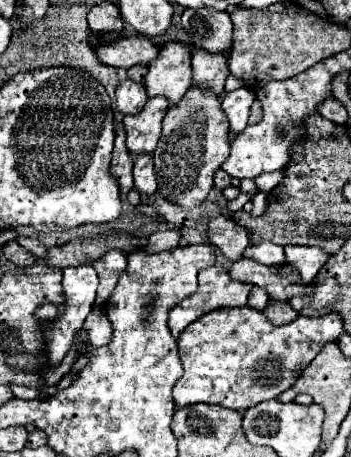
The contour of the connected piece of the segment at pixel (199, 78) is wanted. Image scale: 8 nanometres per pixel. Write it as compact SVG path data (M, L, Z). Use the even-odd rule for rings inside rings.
M200 48L192 50L192 68L194 68L194 84L210 88L214 94L222 94L224 80L230 74L226 56L202 52Z

